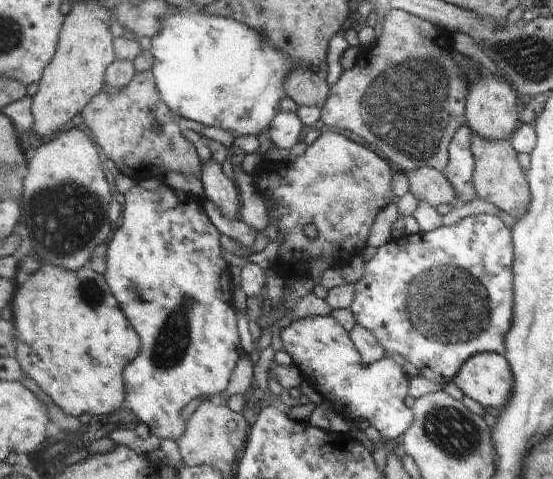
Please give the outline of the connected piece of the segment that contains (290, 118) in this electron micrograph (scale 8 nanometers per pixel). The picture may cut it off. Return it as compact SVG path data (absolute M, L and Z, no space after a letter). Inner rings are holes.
M279 110L267 130L276 150L283 151L301 138L303 123L295 111Z

